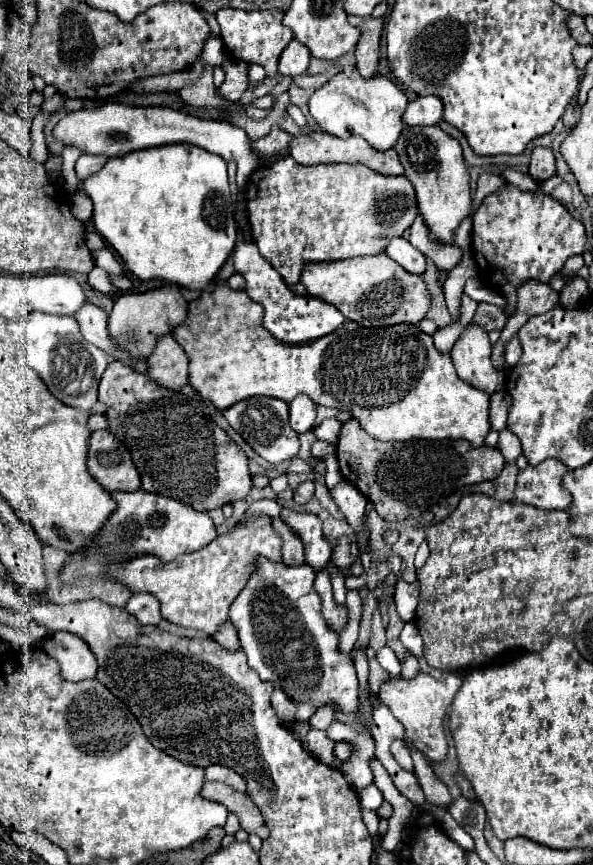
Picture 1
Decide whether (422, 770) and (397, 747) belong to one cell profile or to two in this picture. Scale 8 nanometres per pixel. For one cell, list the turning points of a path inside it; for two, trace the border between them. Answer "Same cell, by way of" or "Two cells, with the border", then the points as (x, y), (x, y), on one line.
Two cells, with the border (401, 740), (406, 745), (406, 748), (409, 748), (414, 765), (413, 772)

